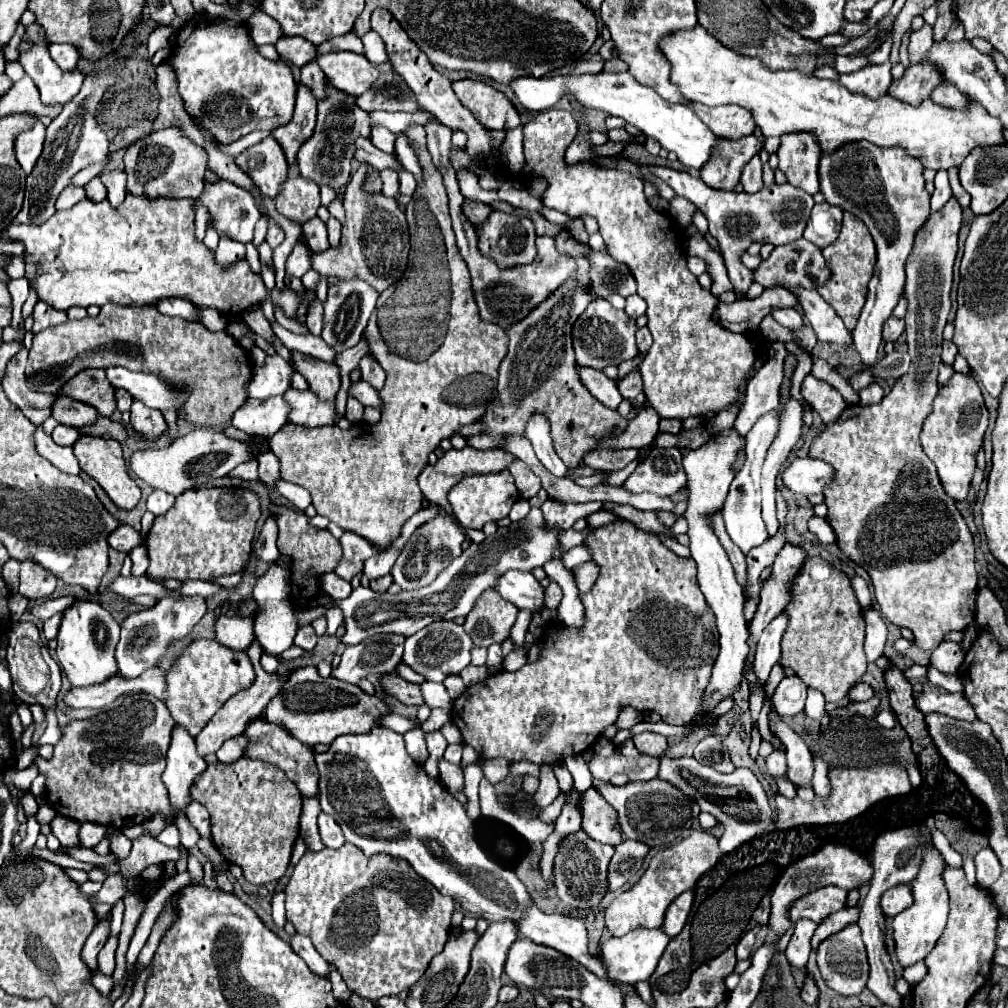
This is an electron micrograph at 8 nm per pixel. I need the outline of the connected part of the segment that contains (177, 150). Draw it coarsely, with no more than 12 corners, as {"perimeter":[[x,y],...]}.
{"perimeter":[[180,127],[128,147],[128,191],[196,199],[208,153]]}

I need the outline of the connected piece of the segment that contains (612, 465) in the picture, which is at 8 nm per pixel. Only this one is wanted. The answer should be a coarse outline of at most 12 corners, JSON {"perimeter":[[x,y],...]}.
{"perimeter":[[600,449],[586,455],[586,465],[598,471],[624,469],[636,449]]}

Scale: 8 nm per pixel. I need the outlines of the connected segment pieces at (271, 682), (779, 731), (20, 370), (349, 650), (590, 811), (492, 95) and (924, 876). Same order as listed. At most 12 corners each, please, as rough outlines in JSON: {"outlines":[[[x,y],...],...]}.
{"outlines":[[[248,647],[252,687],[232,695],[196,737],[200,757],[216,753],[264,713],[288,675],[266,673]],[[784,721],[772,731],[788,753],[788,777],[796,787],[812,787],[814,761]],[[28,351],[8,361],[2,387],[34,423],[52,415],[56,395],[32,391],[26,383]],[[374,635],[346,645],[332,675],[358,685],[392,673],[404,635]],[[594,787],[580,801],[582,829],[592,839],[620,845],[614,807]],[[464,79],[452,83],[460,103],[484,127],[522,125],[514,105],[494,87]],[[932,845],[894,917],[898,961],[924,959],[948,919],[946,861]]]}

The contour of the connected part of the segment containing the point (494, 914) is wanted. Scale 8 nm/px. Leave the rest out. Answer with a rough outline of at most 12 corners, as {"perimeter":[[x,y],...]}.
{"perimeter":[[400,733],[316,755],[322,811],[464,911],[594,975],[584,921],[546,915],[474,839]]}

